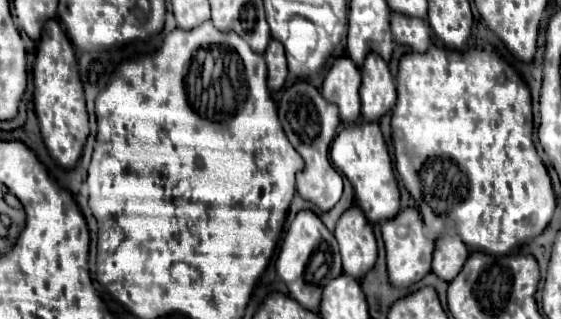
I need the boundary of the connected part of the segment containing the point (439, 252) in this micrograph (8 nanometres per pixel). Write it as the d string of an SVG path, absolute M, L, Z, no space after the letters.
M451 235L439 237L435 241L435 251L433 251L433 273L443 281L455 279L467 255L469 251L459 237L451 237Z

